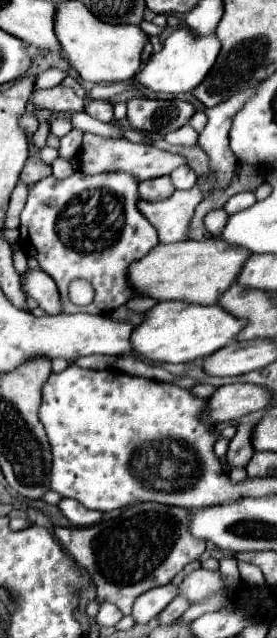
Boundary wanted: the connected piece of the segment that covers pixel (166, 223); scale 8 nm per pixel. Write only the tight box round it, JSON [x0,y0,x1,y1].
[139,183,211,243]

